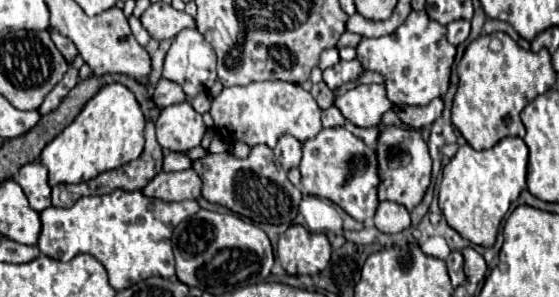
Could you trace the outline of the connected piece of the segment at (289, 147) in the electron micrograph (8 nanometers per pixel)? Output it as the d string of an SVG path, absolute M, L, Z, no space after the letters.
M281 136L281 140L277 142L273 152L285 170L297 168L301 162L301 142L293 136Z

